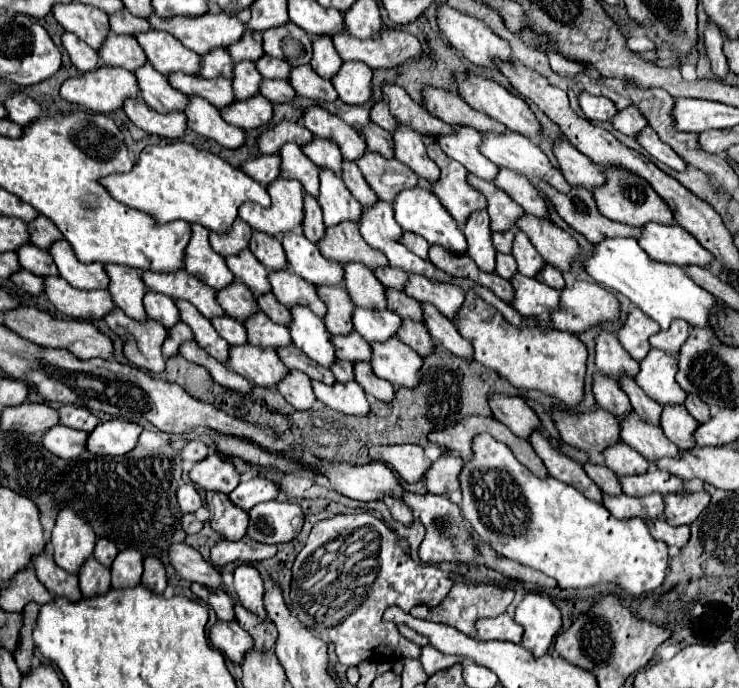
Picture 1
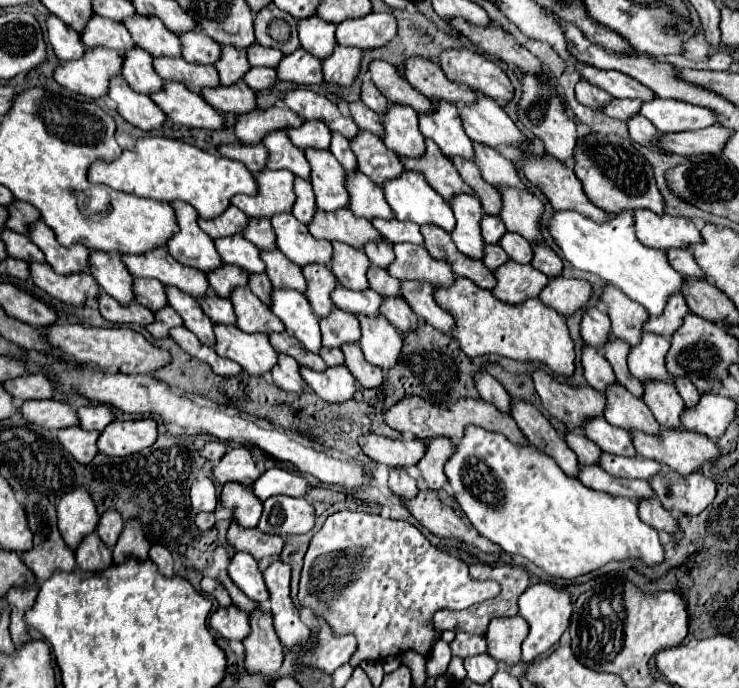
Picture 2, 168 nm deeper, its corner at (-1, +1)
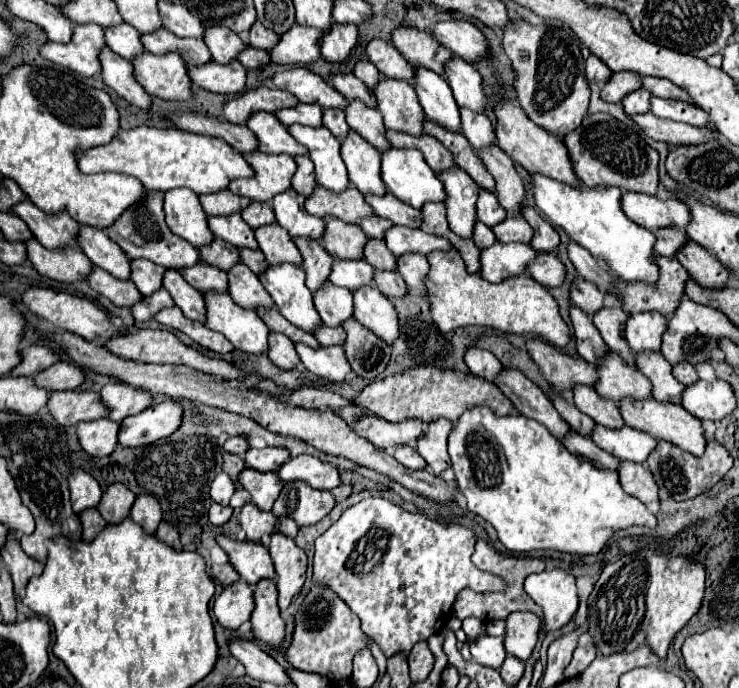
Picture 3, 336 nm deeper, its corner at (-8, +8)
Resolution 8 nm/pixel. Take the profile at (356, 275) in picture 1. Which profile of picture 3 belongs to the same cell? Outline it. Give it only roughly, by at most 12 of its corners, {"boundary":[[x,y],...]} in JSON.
{"boundary":[[325,216],[321,242],[333,258],[363,258],[359,224]]}

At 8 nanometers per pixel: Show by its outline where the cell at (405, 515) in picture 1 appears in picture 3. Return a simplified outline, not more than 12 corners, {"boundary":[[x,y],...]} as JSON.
{"boundary":[[399,446],[395,460],[411,470],[421,470],[427,462],[415,446]]}

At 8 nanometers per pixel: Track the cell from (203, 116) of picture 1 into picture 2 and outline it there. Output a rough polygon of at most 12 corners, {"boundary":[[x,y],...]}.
{"boundary":[[178,81],[150,99],[184,127],[224,129],[224,117]]}

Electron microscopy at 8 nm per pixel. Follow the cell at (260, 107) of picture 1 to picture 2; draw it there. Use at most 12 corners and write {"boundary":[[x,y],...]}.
{"boundary":[[246,83],[202,91],[222,113],[244,115],[254,109],[256,93]]}

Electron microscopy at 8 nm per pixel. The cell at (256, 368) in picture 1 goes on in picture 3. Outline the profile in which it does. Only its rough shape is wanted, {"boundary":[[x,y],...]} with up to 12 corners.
{"boundary":[[205,292],[207,326],[237,350],[267,352],[269,328],[229,292]]}

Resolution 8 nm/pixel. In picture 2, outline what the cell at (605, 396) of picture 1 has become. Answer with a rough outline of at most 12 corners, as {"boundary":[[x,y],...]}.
{"boundary":[[590,345],[582,351],[588,385],[600,393],[616,383],[606,357]]}

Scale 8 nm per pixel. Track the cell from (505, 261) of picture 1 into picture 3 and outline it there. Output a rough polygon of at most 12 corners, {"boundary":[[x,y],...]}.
{"boundary":[[475,224],[471,238],[479,248],[495,244],[491,228]]}

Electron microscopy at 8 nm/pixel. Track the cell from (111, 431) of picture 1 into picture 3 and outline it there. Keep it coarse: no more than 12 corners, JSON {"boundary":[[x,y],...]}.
{"boundary":[[175,400],[121,422],[119,444],[141,446],[171,436],[183,420]]}

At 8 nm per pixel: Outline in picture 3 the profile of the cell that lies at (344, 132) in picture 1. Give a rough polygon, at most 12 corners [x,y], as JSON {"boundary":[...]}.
{"boundary":[[305,66],[273,76],[299,102],[345,108],[345,98]]}

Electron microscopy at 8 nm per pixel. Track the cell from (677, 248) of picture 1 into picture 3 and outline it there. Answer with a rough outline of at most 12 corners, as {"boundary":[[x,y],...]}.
{"boundary":[[623,192],[621,210],[649,230],[685,228],[691,212],[677,198]]}

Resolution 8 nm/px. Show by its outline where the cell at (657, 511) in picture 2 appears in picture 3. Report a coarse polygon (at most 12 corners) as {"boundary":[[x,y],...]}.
{"boundary":[[621,460],[617,474],[627,494],[647,506],[659,502],[645,464]]}

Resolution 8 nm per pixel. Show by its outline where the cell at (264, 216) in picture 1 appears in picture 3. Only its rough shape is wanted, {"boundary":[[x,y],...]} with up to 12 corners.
{"boundary":[[243,154],[253,178],[231,180],[229,190],[269,202],[291,188],[289,154]]}

